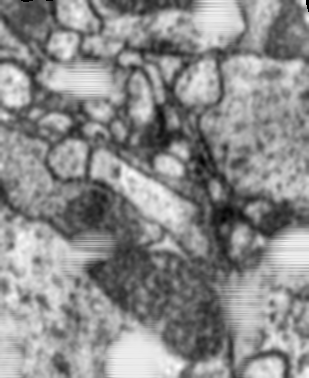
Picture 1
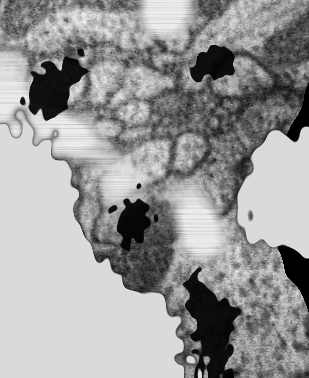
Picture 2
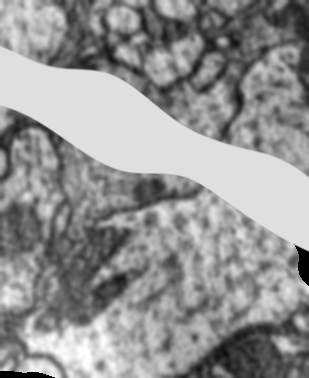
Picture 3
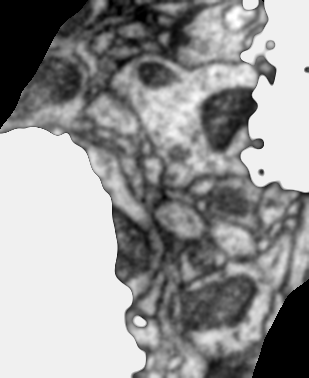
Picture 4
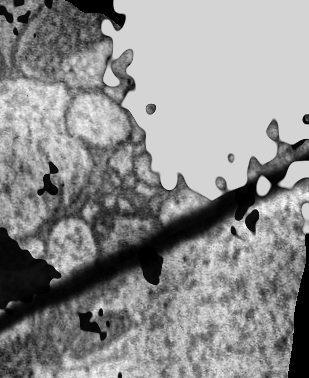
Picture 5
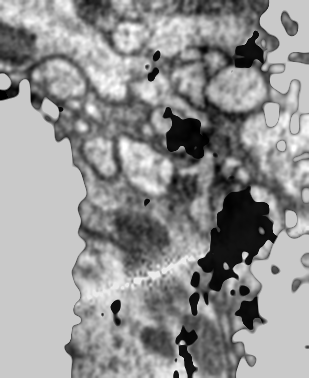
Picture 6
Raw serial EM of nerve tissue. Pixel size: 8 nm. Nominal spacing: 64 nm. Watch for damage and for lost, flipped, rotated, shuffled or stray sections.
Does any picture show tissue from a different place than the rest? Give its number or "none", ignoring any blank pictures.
4

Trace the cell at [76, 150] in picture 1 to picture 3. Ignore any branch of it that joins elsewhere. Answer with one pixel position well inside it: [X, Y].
[213, 65]

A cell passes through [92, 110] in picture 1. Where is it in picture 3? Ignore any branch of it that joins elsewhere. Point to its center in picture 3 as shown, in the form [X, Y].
[124, 21]

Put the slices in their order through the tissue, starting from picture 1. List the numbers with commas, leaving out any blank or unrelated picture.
1, 2, 6, 5, 3

